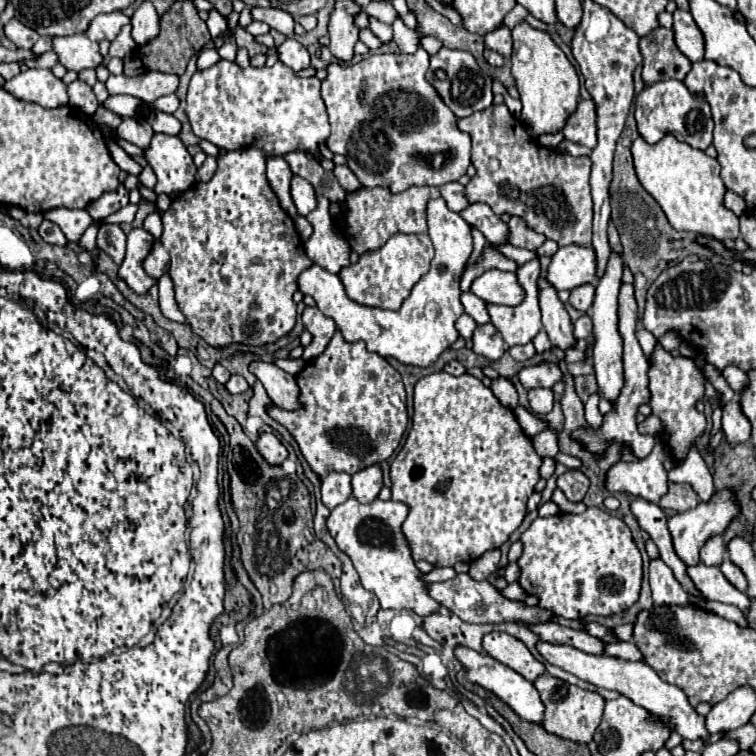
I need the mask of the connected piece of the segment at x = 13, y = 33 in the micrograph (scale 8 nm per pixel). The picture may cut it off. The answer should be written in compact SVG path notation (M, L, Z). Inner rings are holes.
M10 20L6 26L4 26L4 32L6 32L6 38L10 38L18 48L32 48L36 44L36 40L40 38L36 34L36 30L32 28L26 28L24 24L20 24L18 20Z

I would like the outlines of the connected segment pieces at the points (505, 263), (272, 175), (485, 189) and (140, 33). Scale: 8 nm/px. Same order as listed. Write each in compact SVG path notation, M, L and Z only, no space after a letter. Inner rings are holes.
M486 244L484 250L482 250L482 256L464 270L464 274L462 274L462 292L468 292L470 290L470 284L474 282L474 278L480 276L484 270L492 270L492 268L504 270L504 272L516 272L520 266L514 260L506 258L492 244Z
M270 158L266 162L266 178L268 178L268 184L270 188L276 192L278 200L280 200L280 206L292 216L296 218L296 206L292 202L292 196L290 196L290 180L292 180L292 170L290 170L290 164L284 160L284 158Z
M492 104L490 108L476 112L468 118L458 120L458 128L472 136L472 164L476 166L476 176L466 186L466 196L470 202L486 202L496 214L512 214L526 220L526 224L544 234L546 238L566 244L592 244L592 196L588 174L592 162L588 156L570 156L558 150L548 150L526 134L522 124L508 112L506 104Z
M144 2L132 16L132 38L136 46L146 46L160 32L158 14L150 2Z

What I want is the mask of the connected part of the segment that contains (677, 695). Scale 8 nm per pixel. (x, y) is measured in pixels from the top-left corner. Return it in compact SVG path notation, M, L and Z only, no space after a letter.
M540 642L538 650L542 652L542 656L554 664L564 668L566 672L598 686L598 688L608 688L608 690L616 690L622 696L628 696L634 704L646 708L648 712L666 718L674 724L676 732L686 738L686 740L702 740L704 746L710 740L708 728L706 728L706 716L700 716L694 706L688 702L688 696L678 688L672 686L668 682L664 682L648 664L644 662L628 662L628 660L620 660L620 658L610 658L610 656L594 656L594 654L584 654L572 646L560 646L560 644L548 644L548 642Z

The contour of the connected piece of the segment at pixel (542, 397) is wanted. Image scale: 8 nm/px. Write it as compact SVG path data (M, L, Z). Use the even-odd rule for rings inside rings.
M532 388L528 392L528 400L532 406L532 412L536 414L548 414L554 404L554 394L548 388Z

